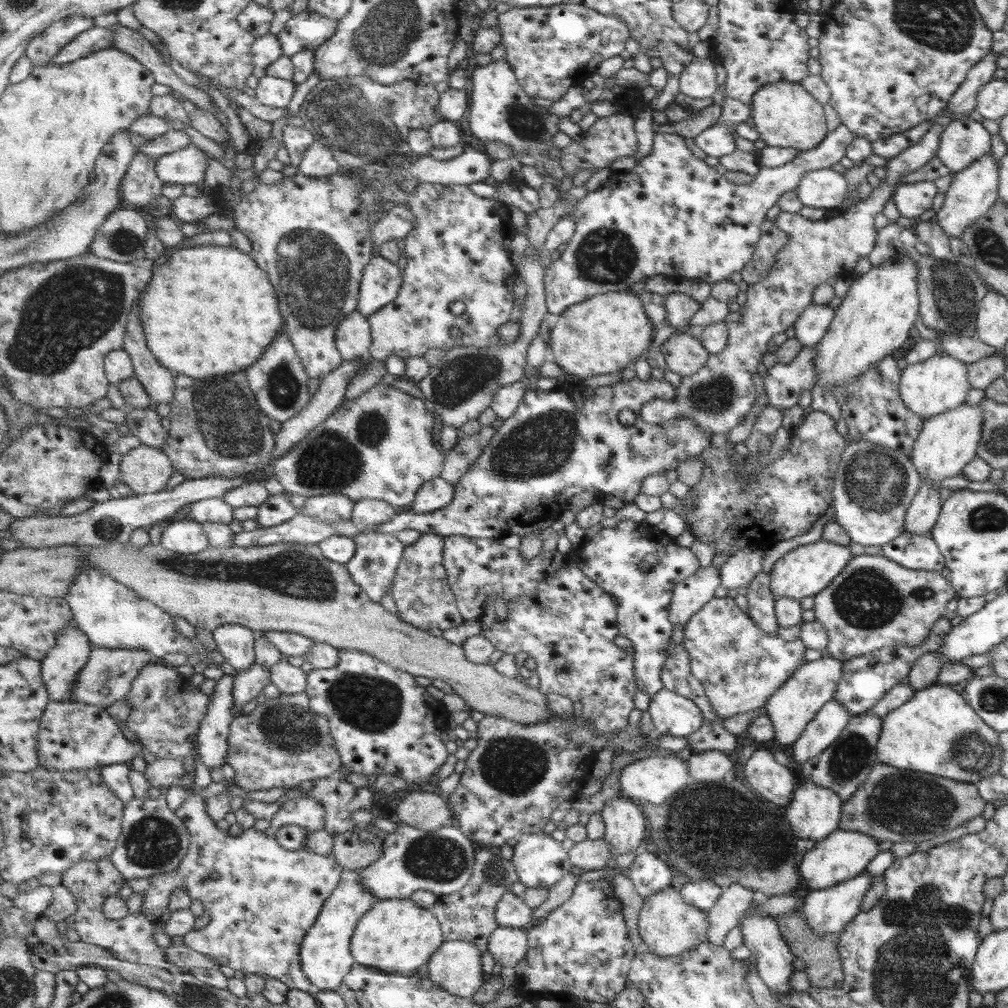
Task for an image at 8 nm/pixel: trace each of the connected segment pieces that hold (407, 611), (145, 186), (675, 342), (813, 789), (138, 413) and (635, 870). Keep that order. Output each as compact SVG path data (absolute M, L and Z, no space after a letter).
M423 533L417 542L406 546L404 551L404 559L391 590L398 615L405 622L424 631L431 628L449 630L464 624L464 616L456 604L456 594L449 585L448 569L444 567L444 538Z
M136 153L122 180L125 205L149 207L161 196L165 183L157 174L157 161L145 153Z
M689 333L673 334L659 345L659 350L665 355L668 368L681 377L693 376L707 362L709 355L700 340Z
M803 779L793 791L784 816L797 839L815 842L838 828L841 803L832 790Z
M130 407L125 418L131 434L137 436L142 444L163 450L170 436L161 426L162 417L155 410Z
M642 849L629 866L627 877L633 882L636 892L646 901L652 894L675 883L675 868L667 864L659 852Z

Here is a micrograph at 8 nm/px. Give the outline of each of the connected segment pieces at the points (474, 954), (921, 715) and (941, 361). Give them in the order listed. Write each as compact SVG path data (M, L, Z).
M465 940L446 941L428 963L429 979L449 994L471 998L484 986L481 950Z
M929 685L921 690L916 690L913 696L909 697L901 706L894 708L888 712L880 721L880 732L876 742L875 754L876 760L879 763L886 764L893 768L903 770L911 770L915 772L924 772L925 774L933 776L942 776L946 779L968 782L975 784L981 777L991 776L993 773L998 773L999 766L1001 766L1000 748L997 746L997 732L987 726L981 718L979 718L975 711L966 703L966 699L959 693L952 690L947 685Z
M934 353L929 358L913 364L906 364L900 370L899 396L903 404L914 415L923 419L941 414L959 406L965 400L970 386L967 380L967 364L945 354Z

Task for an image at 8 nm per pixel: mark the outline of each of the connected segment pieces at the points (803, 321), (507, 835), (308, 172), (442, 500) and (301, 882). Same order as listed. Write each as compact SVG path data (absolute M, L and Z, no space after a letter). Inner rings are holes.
M809 303L794 320L794 337L802 347L815 347L827 330L833 316L832 305Z
M553 693L548 695L548 703L550 704L550 708L552 708L552 712L556 714L556 717L552 721L547 721L546 723L528 725L495 715L486 715L478 722L478 744L465 760L466 768L464 769L454 792L446 797L448 804L452 809L453 825L459 827L467 836L469 836L469 838L471 838L471 840L473 840L473 842L475 842L475 844L477 844L477 846L495 850L500 846L505 846L505 844L514 847L516 844L520 843L520 840L524 835L541 833L543 828L547 826L547 822L551 820L553 810L559 808L561 802L565 802L565 800L572 802L577 797L577 791L589 778L590 769L595 762L597 752L592 746L584 748L583 744L573 742L573 740L569 740L569 736L567 736L567 730L565 730L566 720L568 720L570 716L574 716L573 712L575 712L575 708L573 708L575 704L573 704L573 701L574 700L571 700L568 696L563 696L562 694Z
M315 141L304 154L297 172L310 177L324 177L341 171L341 164L337 162L328 146Z
M441 476L435 480L425 484L417 494L416 503L411 510L417 514L427 514L427 512L435 512L441 510L449 504L453 503L455 498L455 487L449 484L447 480L443 480Z
M189 795L184 803L175 810L175 814L187 825L191 833L190 849L181 861L177 871L159 873L150 877L125 880L133 892L142 896L141 912L145 915L163 916L169 908L169 900L177 888L185 888L191 899L200 900L210 915L210 921L200 930L185 934L183 944L217 960L222 966L229 966L245 975L255 974L267 979L277 979L291 989L314 992L314 984L303 972L300 951L308 931L316 923L326 900L342 881L345 868L340 865L333 853L322 855L311 849L290 851L278 843L277 830L285 825L299 825L310 832L325 828L324 805L314 798L294 798L289 800L277 814L271 826L261 832L255 828L243 830L240 835L231 836L227 829L215 824L206 809L206 799L199 795Z

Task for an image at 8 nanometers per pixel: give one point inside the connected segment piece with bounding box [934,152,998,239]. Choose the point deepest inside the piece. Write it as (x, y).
(971, 191)

